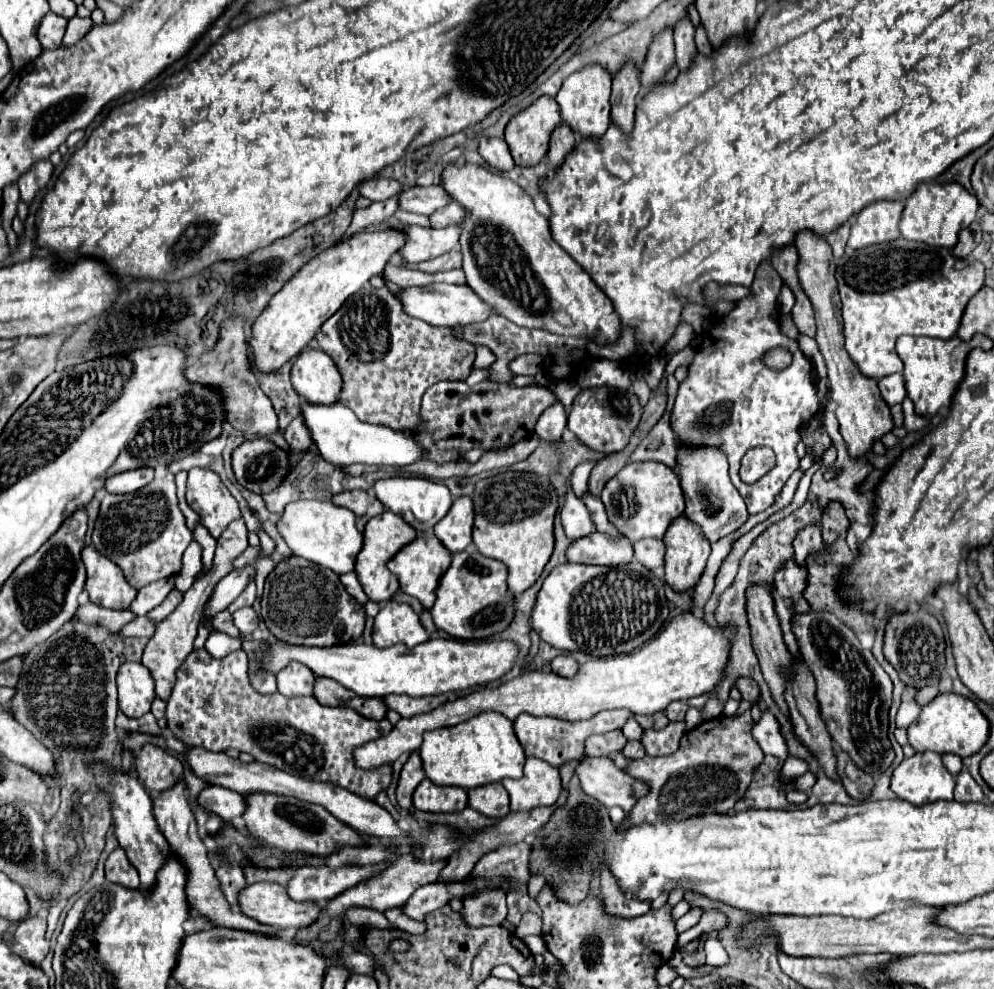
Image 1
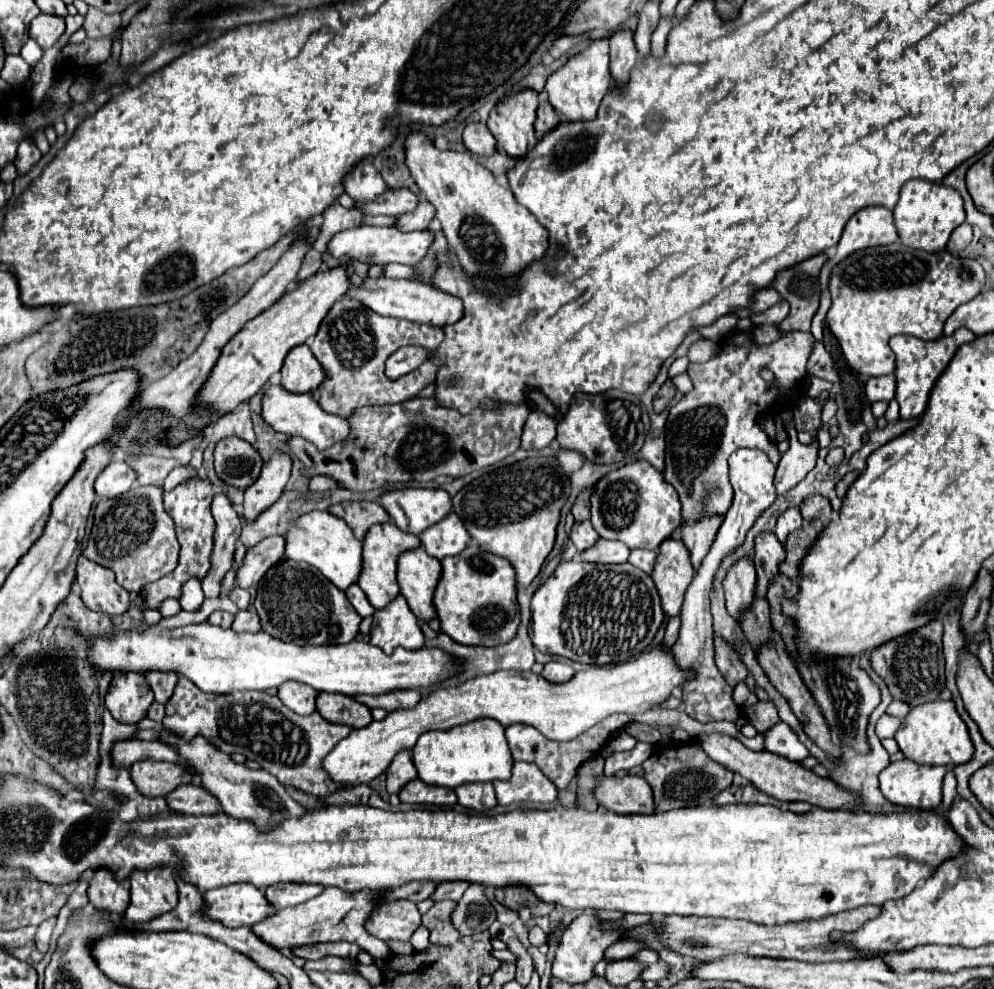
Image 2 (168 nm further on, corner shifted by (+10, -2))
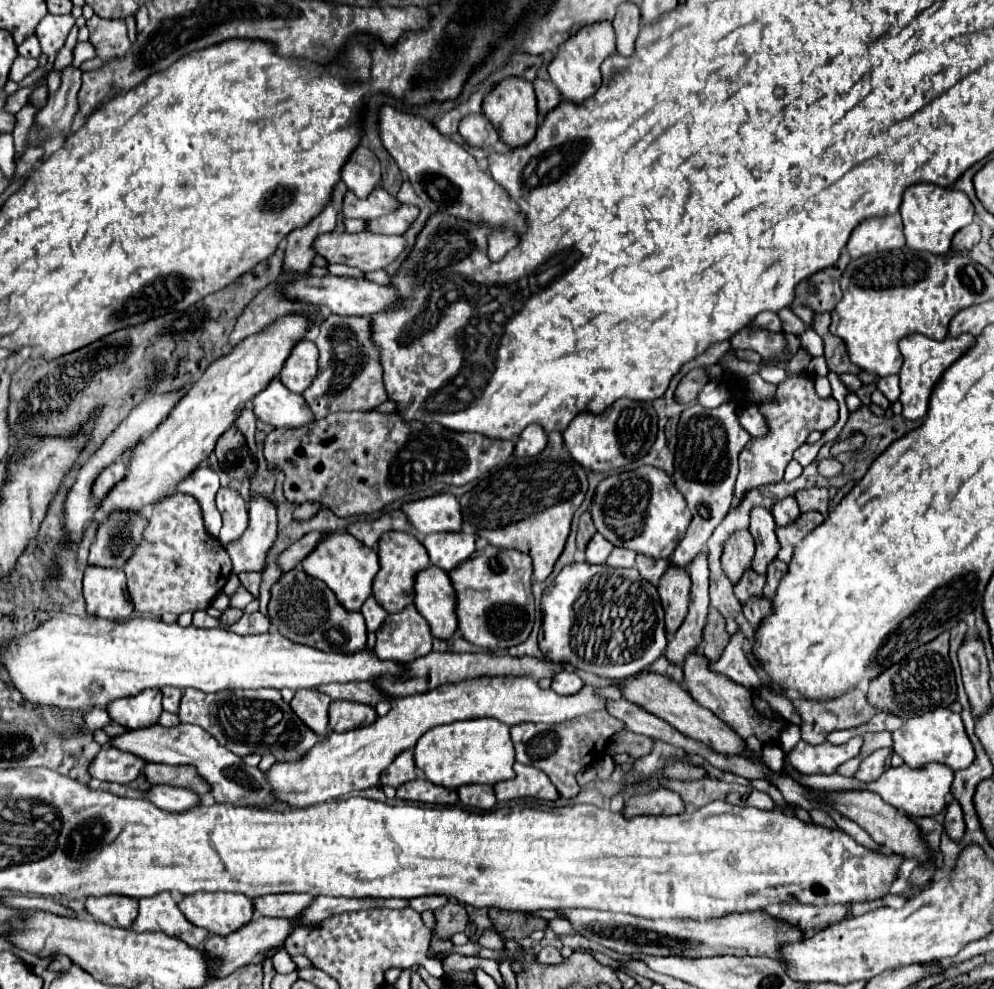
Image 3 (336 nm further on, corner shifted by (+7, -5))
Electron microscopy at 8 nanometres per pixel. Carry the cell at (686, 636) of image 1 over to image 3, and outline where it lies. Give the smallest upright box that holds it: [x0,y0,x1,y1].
[264,677,606,809]

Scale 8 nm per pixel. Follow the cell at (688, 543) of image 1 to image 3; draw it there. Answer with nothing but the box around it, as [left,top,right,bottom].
[658,567,690,633]

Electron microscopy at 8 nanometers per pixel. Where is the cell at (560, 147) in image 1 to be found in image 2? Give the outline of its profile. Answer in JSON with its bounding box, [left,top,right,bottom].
[535,94,561,140]

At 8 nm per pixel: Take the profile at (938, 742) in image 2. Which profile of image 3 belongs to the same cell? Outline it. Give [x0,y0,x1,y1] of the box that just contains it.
[892,709,974,771]

